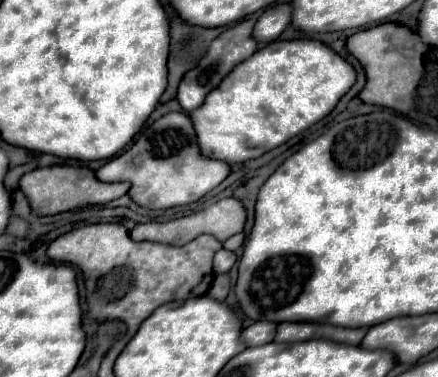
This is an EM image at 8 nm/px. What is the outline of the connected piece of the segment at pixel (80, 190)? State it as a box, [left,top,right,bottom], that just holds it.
[20,163,130,215]

